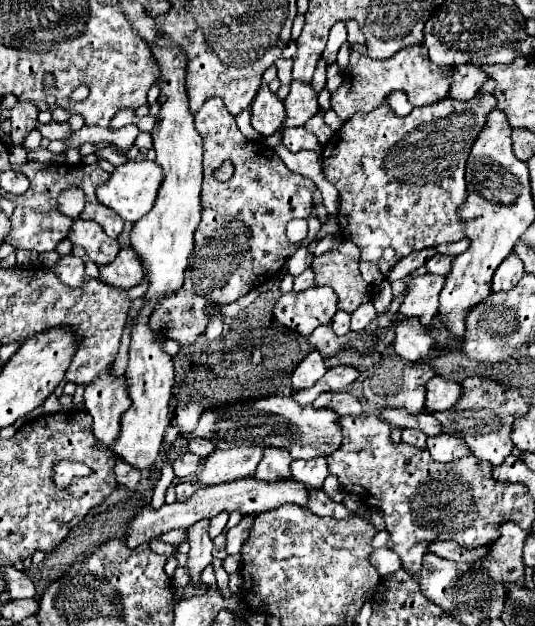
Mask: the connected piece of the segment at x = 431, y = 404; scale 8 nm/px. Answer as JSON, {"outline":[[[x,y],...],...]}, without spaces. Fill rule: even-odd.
{"outline":[[[435,375],[427,383],[427,397],[425,397],[425,407],[429,411],[445,411],[451,409],[461,395],[461,385],[453,381],[445,381],[443,377]]]}

